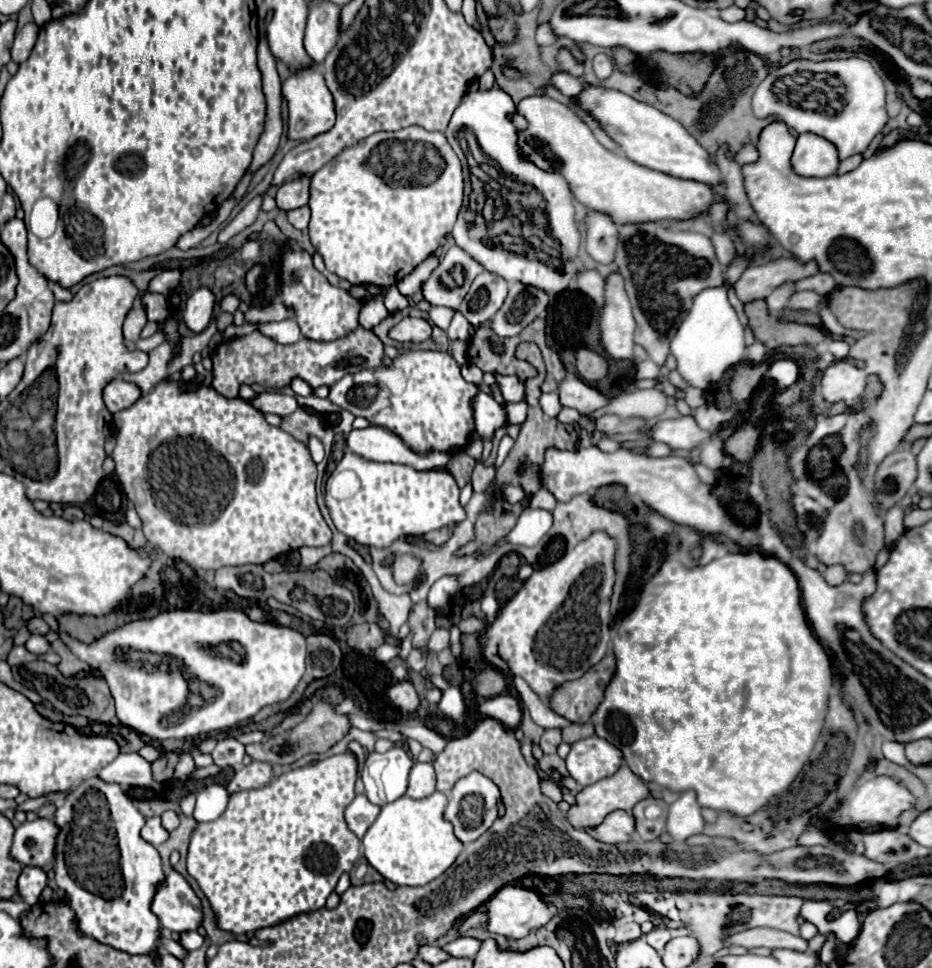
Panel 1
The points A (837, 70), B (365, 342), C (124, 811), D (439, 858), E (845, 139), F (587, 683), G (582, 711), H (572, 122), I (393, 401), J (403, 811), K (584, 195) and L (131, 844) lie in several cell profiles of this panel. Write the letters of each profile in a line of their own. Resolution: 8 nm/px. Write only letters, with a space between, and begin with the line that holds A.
A E
B
C L
D J
F G
H K
I

